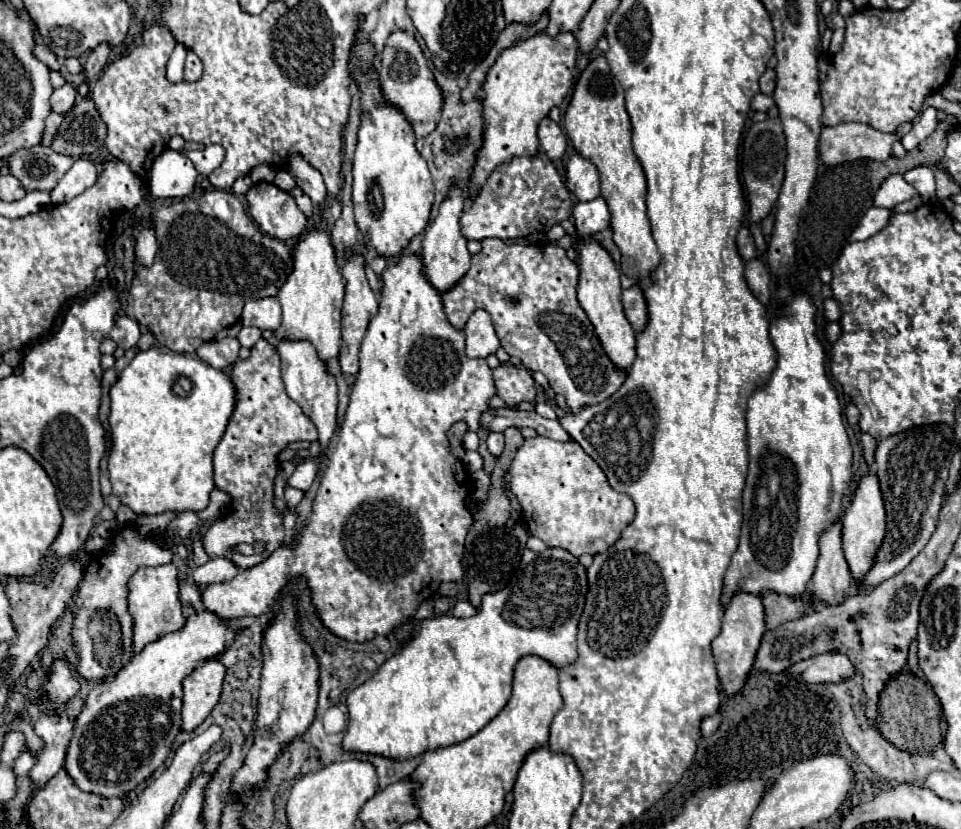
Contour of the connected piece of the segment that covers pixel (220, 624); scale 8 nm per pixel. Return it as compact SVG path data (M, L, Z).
M210 611L188 617L184 629L168 633L154 643L148 643L140 653L136 653L126 667L122 667L114 679L98 683L84 703L82 713L76 719L74 735L68 745L64 769L72 777L74 785L82 791L94 793L104 799L126 797L132 789L144 783L168 757L170 747L180 733L180 709L182 709L182 681L204 661L220 655L232 643L234 629L228 629L220 617Z

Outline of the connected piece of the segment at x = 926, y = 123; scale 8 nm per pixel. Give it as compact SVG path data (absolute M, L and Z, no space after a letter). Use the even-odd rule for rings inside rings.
M932 107L924 109L924 111L922 111L922 115L916 119L914 129L902 137L902 143L904 143L904 145L908 145L908 143L910 143L910 147L906 147L908 151L916 149L924 139L928 139L928 137L934 133L936 125L938 125L936 109L932 109Z

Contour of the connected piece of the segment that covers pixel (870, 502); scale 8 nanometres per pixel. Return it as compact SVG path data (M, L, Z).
M870 473L858 483L858 489L850 501L850 507L846 509L846 515L842 519L844 557L846 557L846 563L850 567L850 573L852 573L852 579L856 581L856 585L860 585L862 579L866 577L866 573L874 567L876 553L882 545L884 533L886 533L886 511L884 511L884 503L882 503L882 493L880 493L876 475Z

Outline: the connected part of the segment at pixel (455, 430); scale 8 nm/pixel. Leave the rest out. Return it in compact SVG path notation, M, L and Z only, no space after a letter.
M464 421L454 423L454 425L452 425L452 429L448 431L448 439L450 439L452 453L454 453L458 459L462 459L462 457L466 455L466 449L462 447L462 437L464 437L464 433L466 433L466 431L468 431L468 427L466 427L466 423L464 423Z

